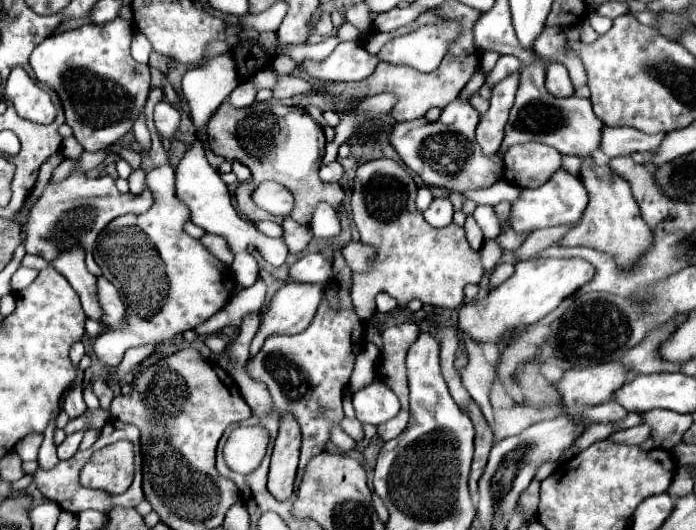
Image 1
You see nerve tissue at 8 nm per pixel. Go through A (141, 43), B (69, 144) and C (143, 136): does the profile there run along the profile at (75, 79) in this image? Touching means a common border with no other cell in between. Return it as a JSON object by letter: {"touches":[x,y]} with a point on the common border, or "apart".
{"A":{"touches":[131,54]},"B":{"touches":[77,141]},"C":{"touches":[135,122]}}

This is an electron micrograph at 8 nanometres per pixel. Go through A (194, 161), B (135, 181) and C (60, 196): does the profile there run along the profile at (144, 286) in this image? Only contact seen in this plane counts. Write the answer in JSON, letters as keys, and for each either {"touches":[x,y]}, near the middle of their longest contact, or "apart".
{"A":{"touches":[177,196]},"B":{"touches":[146,180]},"C":{"touches":[127,214]}}

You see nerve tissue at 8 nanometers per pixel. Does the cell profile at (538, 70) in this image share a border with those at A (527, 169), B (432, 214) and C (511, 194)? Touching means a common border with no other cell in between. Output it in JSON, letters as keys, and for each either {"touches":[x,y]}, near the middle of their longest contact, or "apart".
{"A":{"touches":[535,141]},"B":"apart","C":"apart"}

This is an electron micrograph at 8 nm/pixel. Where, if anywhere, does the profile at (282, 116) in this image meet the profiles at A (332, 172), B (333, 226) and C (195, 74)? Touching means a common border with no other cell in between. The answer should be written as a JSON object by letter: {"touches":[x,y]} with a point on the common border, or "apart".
{"A":{"touches":[322,179]},"B":{"touches":[317,204]},"C":{"touches":[212,113]}}

